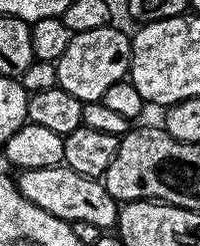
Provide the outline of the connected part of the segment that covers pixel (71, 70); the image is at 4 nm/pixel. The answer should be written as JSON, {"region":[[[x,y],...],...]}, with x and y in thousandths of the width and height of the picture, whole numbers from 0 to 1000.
{"region":[[[570,98],[485,110],[470,126],[405,126],[345,159],[345,191],[325,191],[325,224],[275,252],[285,272],[290,358],[345,370],[345,386],[385,386],[420,419],[510,411],[525,370],[565,354],[565,337],[620,325],[655,293],[655,150],[575,118]]]}

